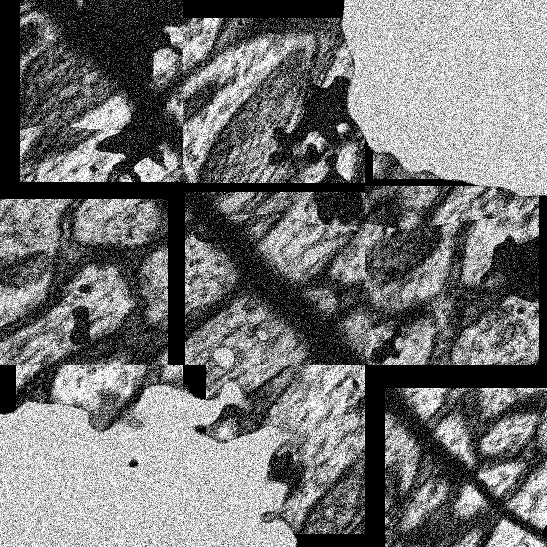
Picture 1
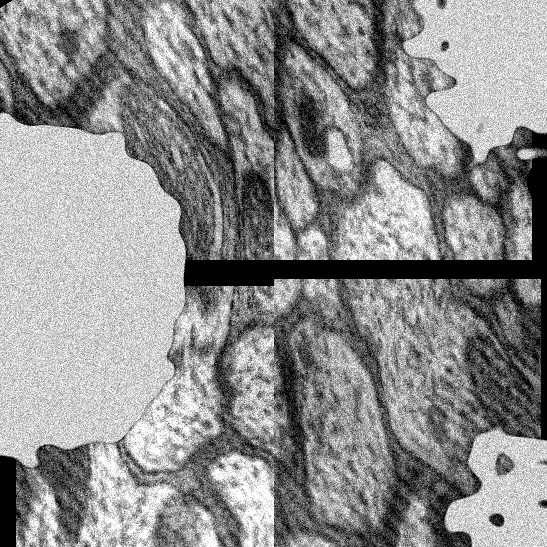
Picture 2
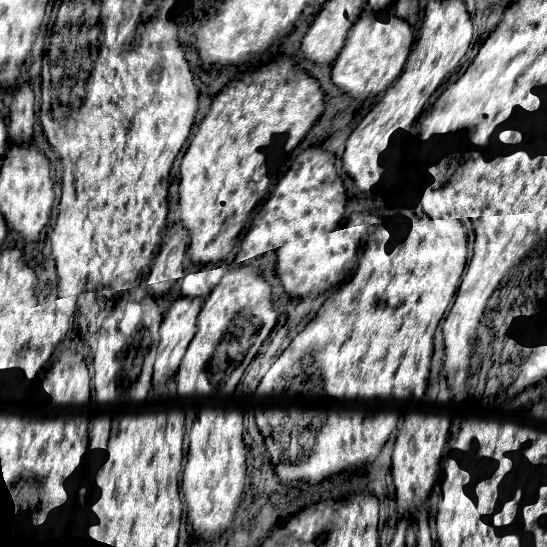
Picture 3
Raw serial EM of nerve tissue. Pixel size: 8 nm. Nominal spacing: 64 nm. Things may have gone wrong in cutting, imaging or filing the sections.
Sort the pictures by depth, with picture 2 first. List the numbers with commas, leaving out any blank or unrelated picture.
2, 3, 1

